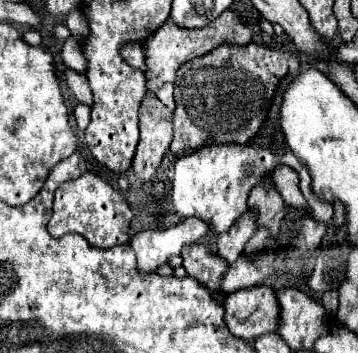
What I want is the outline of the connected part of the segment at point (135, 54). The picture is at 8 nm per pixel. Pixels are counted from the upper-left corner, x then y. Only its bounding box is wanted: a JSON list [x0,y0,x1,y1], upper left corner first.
[121,42,146,74]

